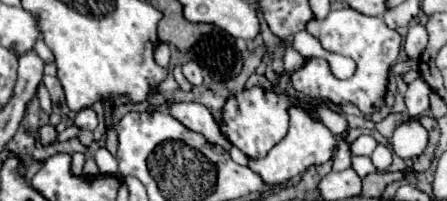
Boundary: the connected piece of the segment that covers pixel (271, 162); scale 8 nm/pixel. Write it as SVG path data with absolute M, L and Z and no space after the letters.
M288 107L288 115L290 115L290 129L286 137L278 145L274 145L266 157L248 161L248 167L254 173L258 173L260 179L268 185L282 185L292 177L296 177L296 173L304 173L310 165L320 165L328 161L334 153L334 147L338 145L328 127L322 125L320 121L312 121L300 107Z

